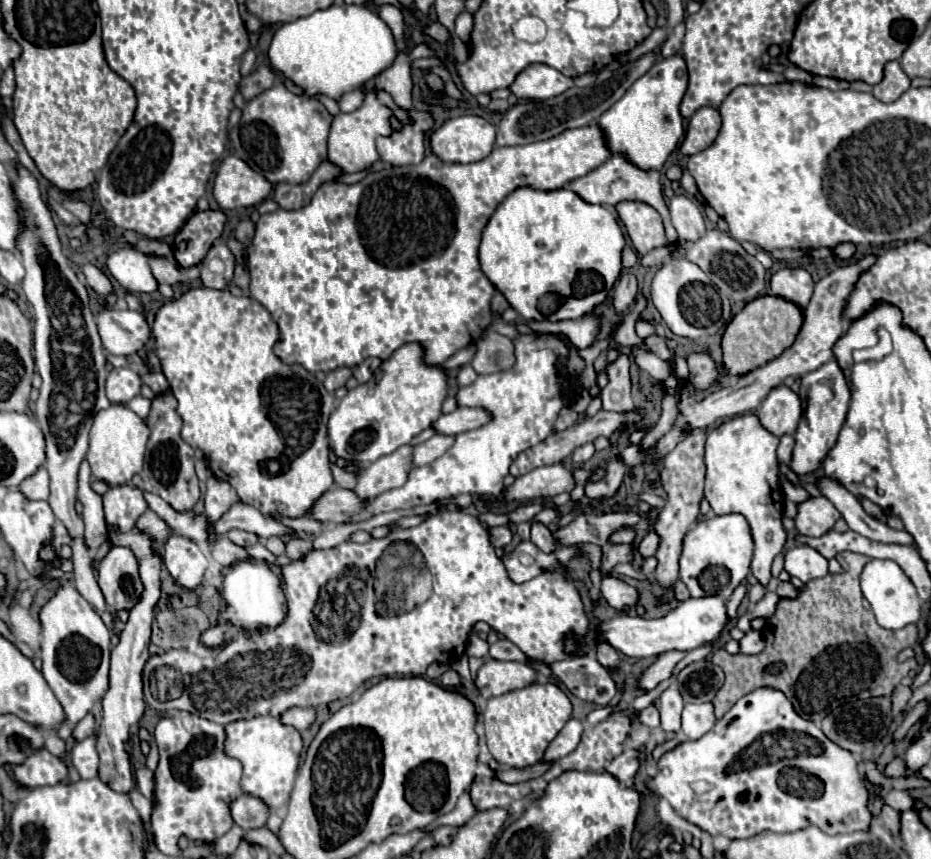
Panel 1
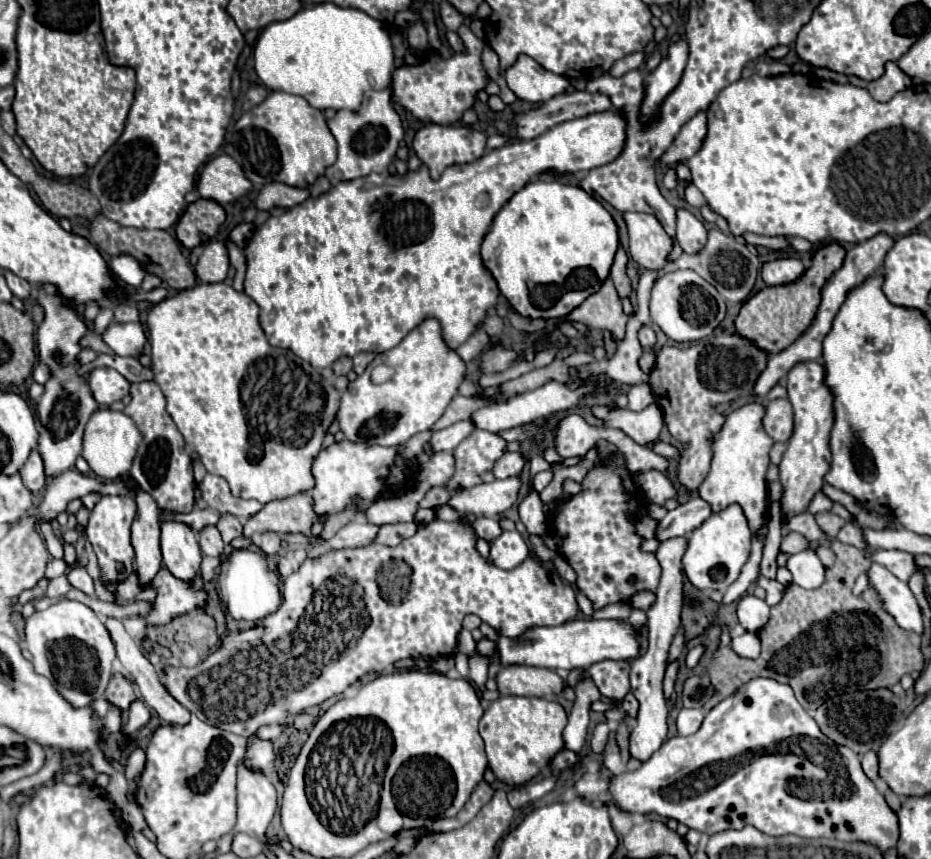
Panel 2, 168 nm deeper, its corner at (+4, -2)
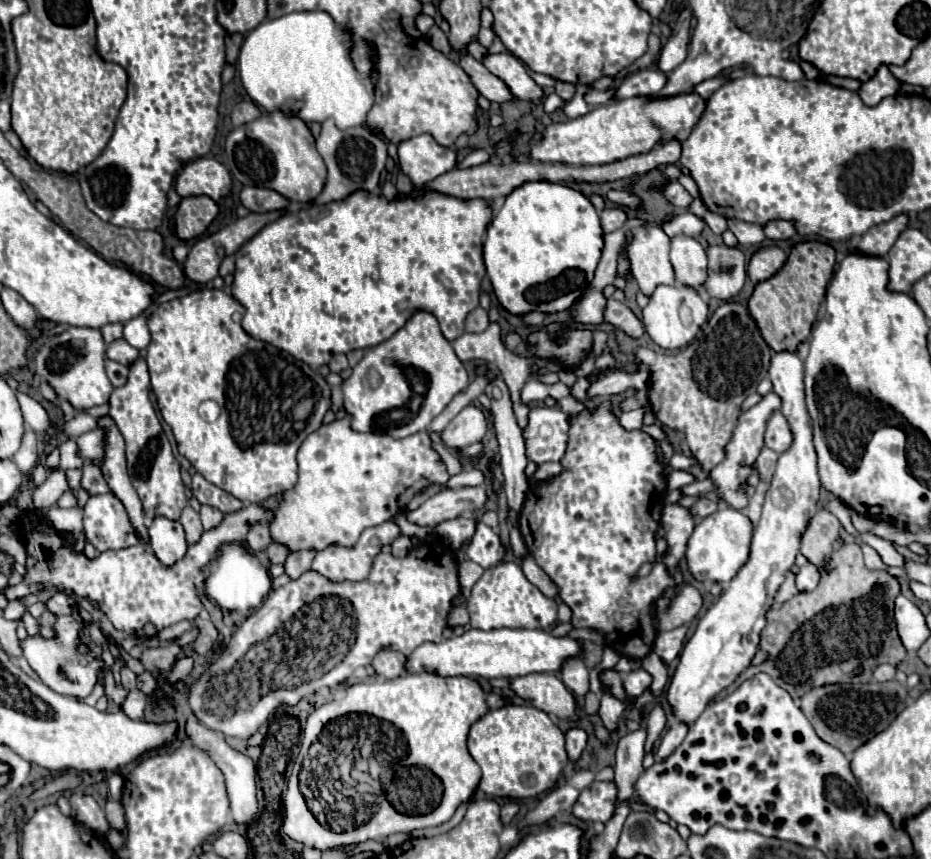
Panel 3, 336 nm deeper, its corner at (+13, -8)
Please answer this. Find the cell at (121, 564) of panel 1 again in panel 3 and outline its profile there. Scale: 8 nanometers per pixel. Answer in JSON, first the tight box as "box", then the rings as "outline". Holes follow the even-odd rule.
{"box":[84,494,140,552],"outline":[[[96,494],[84,506],[86,538],[98,552],[120,550],[140,542],[124,504],[112,494]]]}

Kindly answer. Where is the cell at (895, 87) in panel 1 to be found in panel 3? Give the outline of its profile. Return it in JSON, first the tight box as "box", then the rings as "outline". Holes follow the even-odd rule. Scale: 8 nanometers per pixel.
{"box":[858,66,900,106],"outline":[[[880,66],[878,72],[860,86],[858,94],[866,106],[876,106],[882,98],[894,96],[900,90],[900,82],[890,74],[886,66]]]}

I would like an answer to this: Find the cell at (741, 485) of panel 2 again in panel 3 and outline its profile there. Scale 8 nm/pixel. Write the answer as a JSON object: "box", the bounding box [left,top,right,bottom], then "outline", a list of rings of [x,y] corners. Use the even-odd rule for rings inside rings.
{"box":[710,392,780,508],"outline":[[[768,392],[756,406],[752,406],[746,412],[742,412],[740,418],[738,418],[738,424],[736,424],[734,436],[732,436],[732,440],[726,446],[726,460],[720,462],[710,472],[710,478],[716,482],[718,496],[726,504],[730,504],[732,508],[744,508],[748,504],[748,498],[746,498],[746,478],[752,472],[750,464],[754,464],[754,460],[758,458],[760,450],[764,448],[764,430],[766,430],[766,424],[768,424],[768,420],[770,420],[770,416],[772,416],[772,412],[776,408],[780,408],[780,398],[778,398],[778,394]]]}

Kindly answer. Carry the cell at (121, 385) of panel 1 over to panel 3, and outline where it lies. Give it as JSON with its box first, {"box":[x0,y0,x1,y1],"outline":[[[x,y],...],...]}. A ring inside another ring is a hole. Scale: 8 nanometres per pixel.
{"box":[34,328,114,410],"outline":[[[68,328],[58,336],[48,338],[34,358],[34,372],[48,382],[54,392],[68,400],[76,410],[106,404],[114,386],[110,384],[104,370],[106,344],[96,328]]]}

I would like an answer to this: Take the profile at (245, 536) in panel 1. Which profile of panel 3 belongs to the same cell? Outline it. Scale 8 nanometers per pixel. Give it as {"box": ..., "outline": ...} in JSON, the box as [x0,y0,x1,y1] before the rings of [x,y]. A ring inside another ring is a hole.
{"box":[200,506,224,530],"outline":[[[202,506],[202,508],[200,508],[200,518],[202,518],[202,526],[204,526],[204,530],[210,530],[210,528],[218,526],[218,522],[222,522],[224,514],[222,514],[218,508]]]}

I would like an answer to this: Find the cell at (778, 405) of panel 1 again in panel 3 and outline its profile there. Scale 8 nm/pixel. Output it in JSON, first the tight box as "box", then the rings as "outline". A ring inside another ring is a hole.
{"box":[764,412,794,454],"outline":[[[780,412],[772,414],[768,428],[766,428],[766,434],[764,434],[764,440],[766,440],[766,446],[778,454],[786,452],[792,446],[792,440],[794,440],[792,430],[788,426],[788,420]]]}

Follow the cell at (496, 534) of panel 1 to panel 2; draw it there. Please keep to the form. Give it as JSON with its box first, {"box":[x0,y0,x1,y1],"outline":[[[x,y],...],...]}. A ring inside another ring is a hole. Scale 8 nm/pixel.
{"box":[473,516,503,542],"outline":[[[483,516],[473,522],[473,528],[475,528],[475,534],[477,534],[479,538],[487,540],[487,542],[495,540],[495,538],[503,532],[497,520],[493,520],[493,518],[483,518]]]}

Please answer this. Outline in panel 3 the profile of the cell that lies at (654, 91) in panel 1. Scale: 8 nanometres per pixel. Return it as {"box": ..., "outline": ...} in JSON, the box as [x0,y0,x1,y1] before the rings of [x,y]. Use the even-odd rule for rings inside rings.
{"box":[658,8,692,72],"outline":[[[684,8],[678,16],[676,28],[670,36],[670,40],[666,42],[666,46],[660,52],[658,58],[658,68],[662,72],[672,72],[678,64],[684,62],[686,54],[688,54],[688,42],[690,42],[690,20],[692,20],[692,12],[688,8]]]}

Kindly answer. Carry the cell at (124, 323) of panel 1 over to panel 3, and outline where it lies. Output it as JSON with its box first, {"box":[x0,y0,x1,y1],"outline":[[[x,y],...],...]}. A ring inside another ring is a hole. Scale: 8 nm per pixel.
{"box":[106,340,138,366],"outline":[[[114,340],[108,346],[106,354],[108,354],[110,360],[116,360],[116,362],[120,362],[124,366],[132,366],[136,362],[136,358],[138,358],[138,350],[132,348],[126,340]]]}

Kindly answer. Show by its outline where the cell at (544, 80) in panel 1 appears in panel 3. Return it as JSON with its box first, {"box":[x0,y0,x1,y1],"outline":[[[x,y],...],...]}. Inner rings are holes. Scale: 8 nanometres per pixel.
{"box":[468,42,542,100],"outline":[[[478,42],[468,44],[468,54],[472,54],[478,62],[482,62],[492,74],[502,78],[518,100],[542,98],[542,88],[528,76],[526,68],[518,58],[510,54],[490,54],[488,48],[484,48]]]}

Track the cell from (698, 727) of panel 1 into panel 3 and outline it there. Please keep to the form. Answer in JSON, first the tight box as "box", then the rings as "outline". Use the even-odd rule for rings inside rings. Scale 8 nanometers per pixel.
{"box":[656,722,688,760],"outline":[[[682,722],[674,724],[674,726],[662,736],[660,746],[658,746],[658,750],[656,750],[656,760],[666,760],[666,758],[682,744],[682,740],[686,738],[686,732],[688,732],[688,726],[686,726],[686,724],[682,724]]]}

